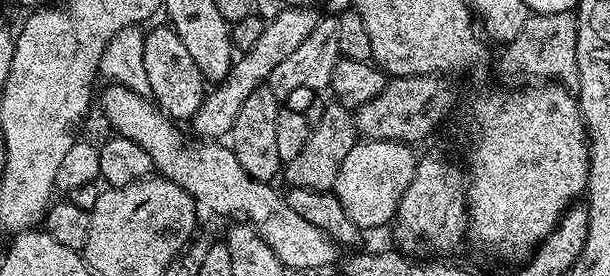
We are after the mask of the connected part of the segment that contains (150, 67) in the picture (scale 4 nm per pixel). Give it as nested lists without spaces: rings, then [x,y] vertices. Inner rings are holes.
[[[169,26],[154,28],[143,35],[144,74],[148,74],[149,95],[153,103],[162,109],[162,113],[175,122],[193,121],[196,110],[202,105],[202,99],[208,91],[207,81],[202,79],[192,54],[184,47],[184,42]]]

